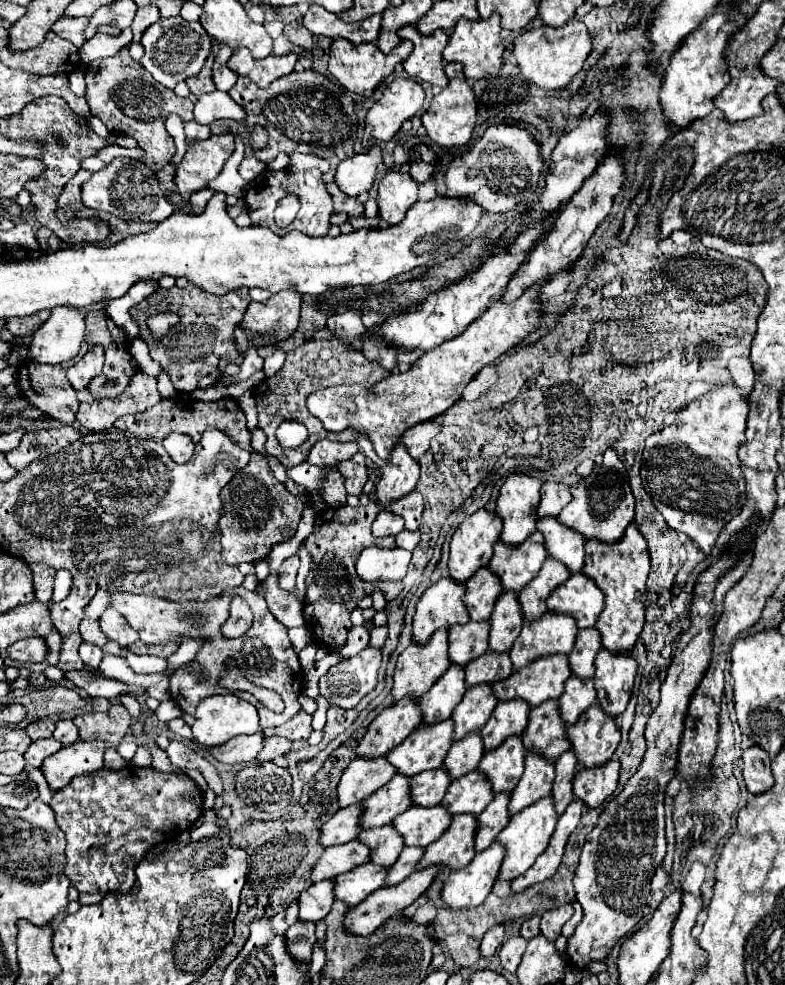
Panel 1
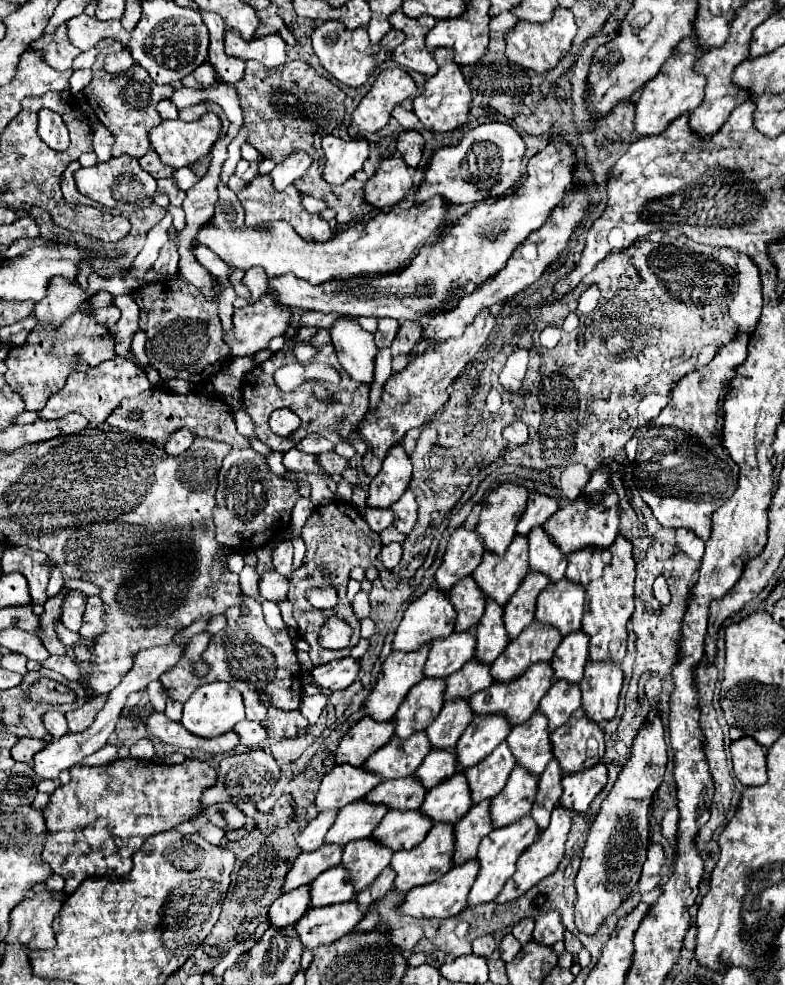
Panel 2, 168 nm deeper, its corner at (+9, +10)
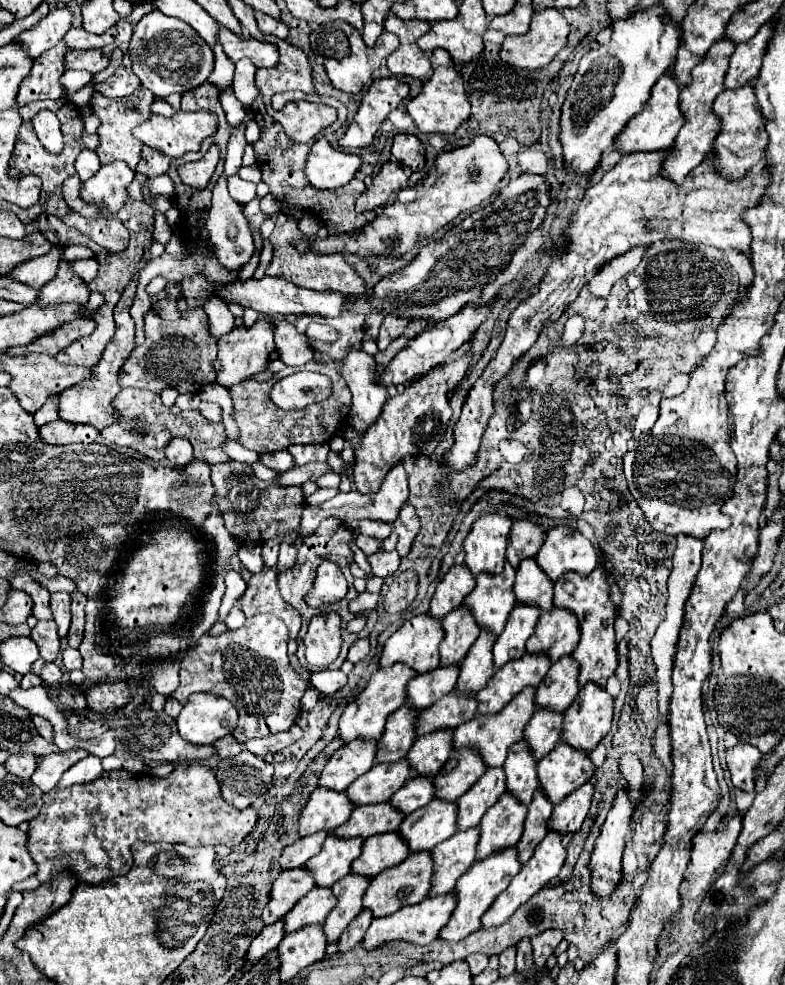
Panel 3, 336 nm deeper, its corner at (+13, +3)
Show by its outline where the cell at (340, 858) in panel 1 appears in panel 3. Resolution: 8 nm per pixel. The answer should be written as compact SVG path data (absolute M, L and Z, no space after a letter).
M304 866L300 870L282 870L272 884L270 902L262 910L264 924L272 924L278 918L284 918L292 906L312 888L312 874L308 874Z

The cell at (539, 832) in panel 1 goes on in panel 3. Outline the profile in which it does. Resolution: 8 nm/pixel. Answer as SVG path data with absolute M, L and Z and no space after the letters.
M510 846L508 850L502 850L500 854L492 854L484 860L474 862L474 866L470 866L470 870L462 878L458 878L458 884L456 884L458 904L456 904L456 910L452 912L450 922L444 926L444 930L440 930L440 938L458 942L466 938L468 934L476 932L482 926L482 920L480 920L482 914L490 908L490 904L498 898L498 894L508 888L510 880L520 872L520 868L522 864L518 862L516 846Z

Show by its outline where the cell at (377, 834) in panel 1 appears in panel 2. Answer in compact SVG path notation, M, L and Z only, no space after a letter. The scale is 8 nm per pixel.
M364 839L360 843L348 843L348 849L344 849L342 853L342 867L350 873L354 893L368 889L374 883L374 879L388 867L390 859L392 851L376 847L372 839Z

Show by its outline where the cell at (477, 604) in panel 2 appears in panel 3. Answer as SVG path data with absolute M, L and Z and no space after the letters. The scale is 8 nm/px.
M460 604L458 610L452 610L452 614L444 616L442 628L446 634L440 644L440 664L460 662L478 638L480 626L476 626L476 620L472 618L468 606Z

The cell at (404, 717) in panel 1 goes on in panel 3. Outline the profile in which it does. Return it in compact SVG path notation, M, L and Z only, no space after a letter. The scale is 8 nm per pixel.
M356 738L356 742L348 742L338 748L328 764L322 770L320 786L332 790L346 790L358 776L366 774L374 766L376 758L376 742L364 742Z

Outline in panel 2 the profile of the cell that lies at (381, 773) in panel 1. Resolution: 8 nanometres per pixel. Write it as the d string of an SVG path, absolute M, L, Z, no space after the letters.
M336 765L320 781L320 789L314 803L318 811L340 809L344 805L364 799L364 795L372 791L372 787L376 787L378 783L380 781L376 781L376 775L368 775L364 767Z

